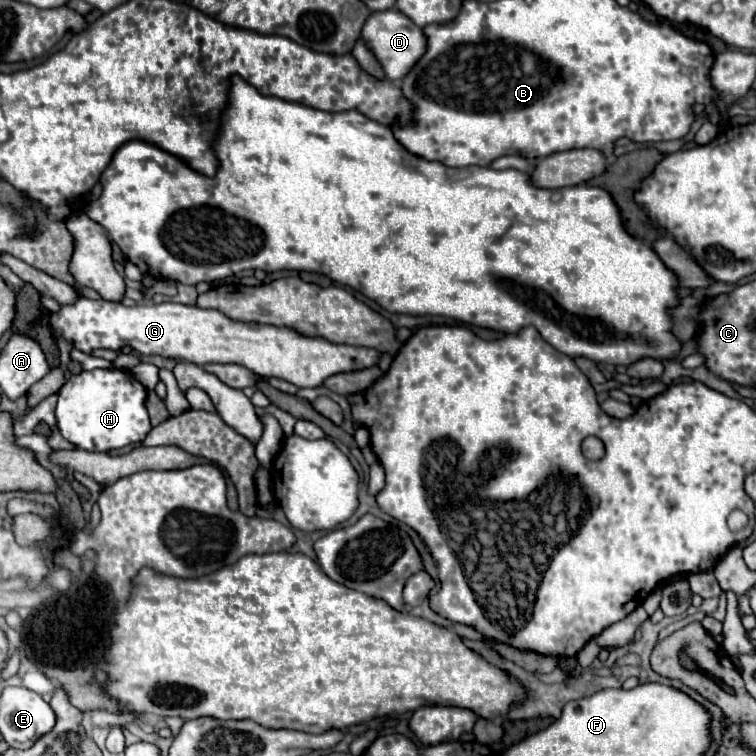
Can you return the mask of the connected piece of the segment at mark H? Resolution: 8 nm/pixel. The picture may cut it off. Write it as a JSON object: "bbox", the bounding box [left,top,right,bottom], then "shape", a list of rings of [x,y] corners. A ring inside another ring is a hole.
{"bbox":[56,370,152,452],"shape":[[[90,370],[72,376],[58,394],[56,420],[62,436],[82,450],[108,452],[142,444],[152,430],[146,412],[146,388],[128,370]]]}

